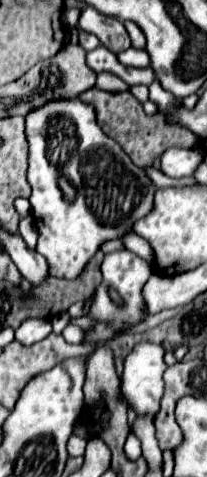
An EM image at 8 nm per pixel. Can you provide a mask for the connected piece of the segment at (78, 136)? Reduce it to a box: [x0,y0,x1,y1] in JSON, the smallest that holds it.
[25,98,153,278]

